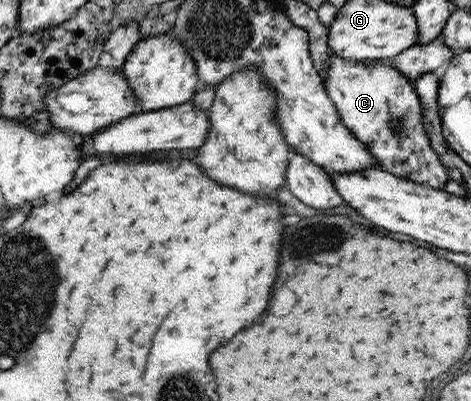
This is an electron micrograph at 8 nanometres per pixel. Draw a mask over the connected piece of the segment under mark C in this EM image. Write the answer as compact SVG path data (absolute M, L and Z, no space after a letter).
M329 53L323 84L341 114L343 124L367 146L384 171L417 184L442 190L450 181L446 166L430 144L423 104L413 83L385 60L345 60Z

